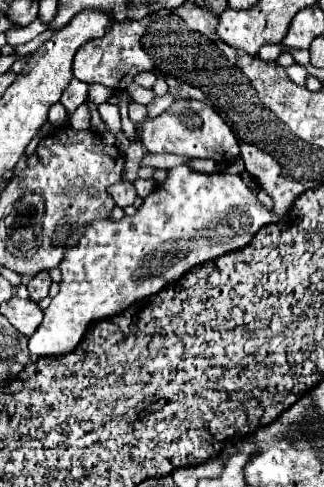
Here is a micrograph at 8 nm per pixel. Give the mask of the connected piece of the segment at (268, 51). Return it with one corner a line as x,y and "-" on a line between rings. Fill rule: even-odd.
265,44
261,50
259,50
259,58
263,58
265,62
273,62
273,60
277,60
279,58
279,54
281,54
281,50
283,50
283,46
281,44

